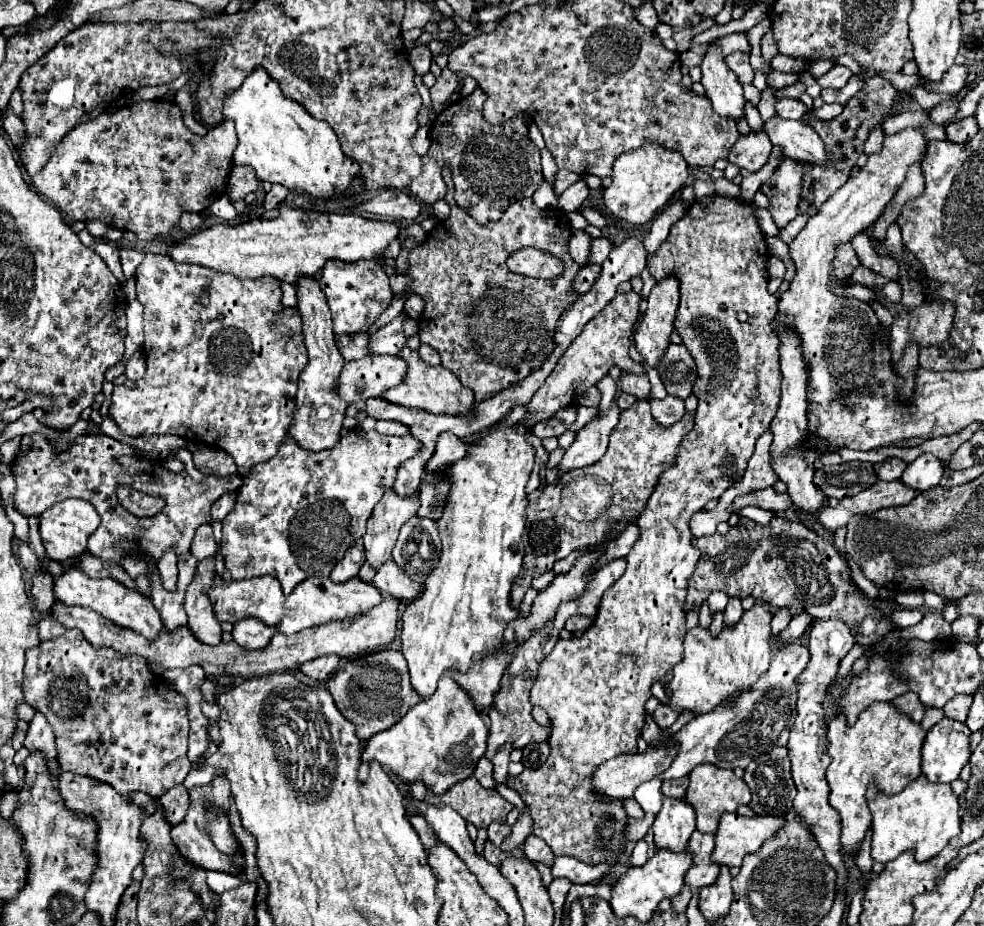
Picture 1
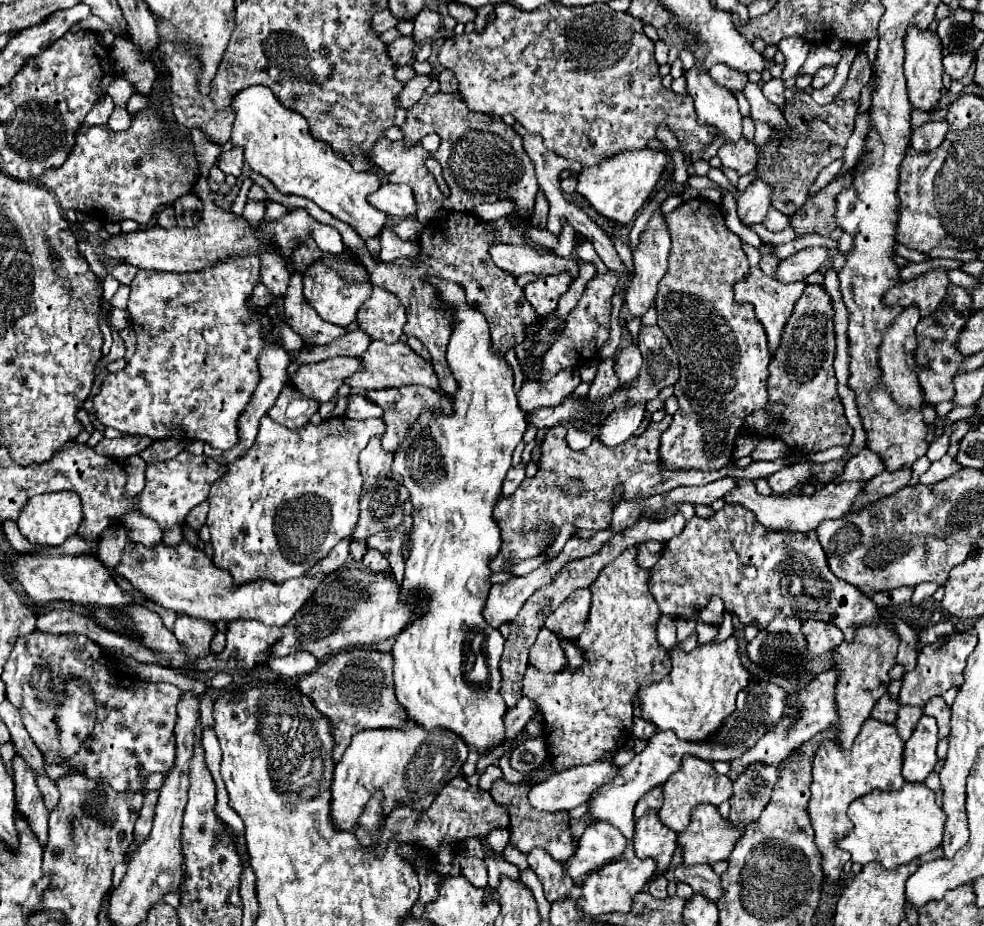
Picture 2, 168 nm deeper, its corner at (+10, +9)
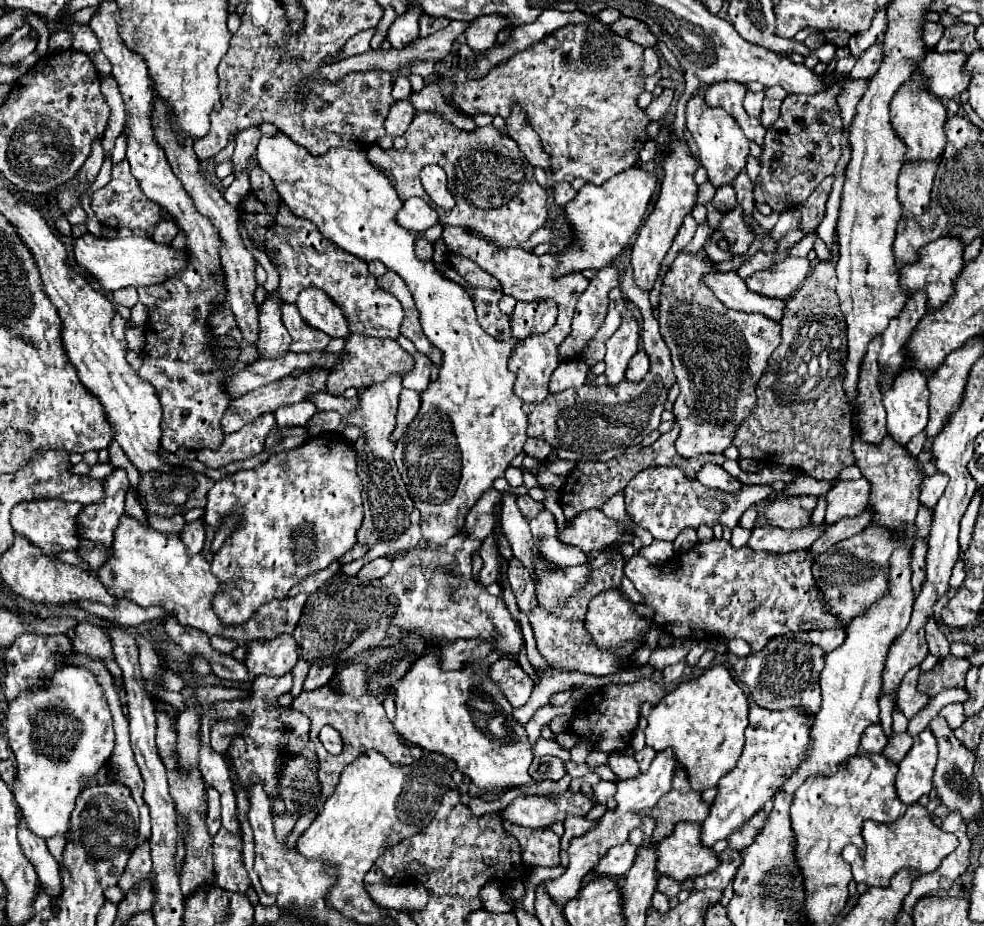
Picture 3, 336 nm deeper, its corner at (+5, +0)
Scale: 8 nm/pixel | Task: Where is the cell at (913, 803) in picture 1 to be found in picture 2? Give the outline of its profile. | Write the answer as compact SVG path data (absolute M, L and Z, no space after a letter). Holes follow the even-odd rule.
M904 783L898 791L872 791L858 797L850 803L848 817L854 829L838 845L852 855L854 863L866 865L870 861L880 861L886 869L910 863L936 849L942 843L946 823L944 811L936 805L934 791L924 783Z

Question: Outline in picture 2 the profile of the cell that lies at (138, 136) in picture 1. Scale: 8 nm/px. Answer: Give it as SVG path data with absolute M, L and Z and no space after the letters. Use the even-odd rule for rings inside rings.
M148 107L134 113L130 129L120 133L112 131L108 123L92 127L86 123L80 125L76 131L76 143L70 149L66 161L56 169L48 169L44 175L38 175L36 183L54 193L62 209L82 211L102 223L120 223L124 219L132 219L140 225L146 225L164 205L172 205L178 197L190 193L192 185L200 177L198 173L194 143L190 139L174 139L174 135L166 131L162 113L154 107Z

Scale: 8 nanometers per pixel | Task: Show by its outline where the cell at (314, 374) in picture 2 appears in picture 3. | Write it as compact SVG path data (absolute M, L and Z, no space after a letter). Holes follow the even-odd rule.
M313 370L313 372L307 372L299 378L291 378L291 376L285 376L273 384L267 384L263 388L257 388L253 392L247 392L245 396L233 400L229 404L229 408L225 410L225 416L221 418L221 430L225 434L233 434L237 432L239 428L243 428L245 424L253 422L255 418L259 418L261 414L267 414L267 412L275 412L277 408L281 406L289 406L289 404L295 404L295 402L301 402L301 400L307 400L309 394L313 392L319 392L319 390L325 390L325 384L327 384L327 376L329 376L329 370Z

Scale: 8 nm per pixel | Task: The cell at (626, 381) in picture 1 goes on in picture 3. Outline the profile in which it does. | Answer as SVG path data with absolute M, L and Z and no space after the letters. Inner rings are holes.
M639 350L631 360L629 360L629 366L627 366L627 372L625 372L625 380L629 382L639 382L645 374L649 372L649 358L643 350Z

